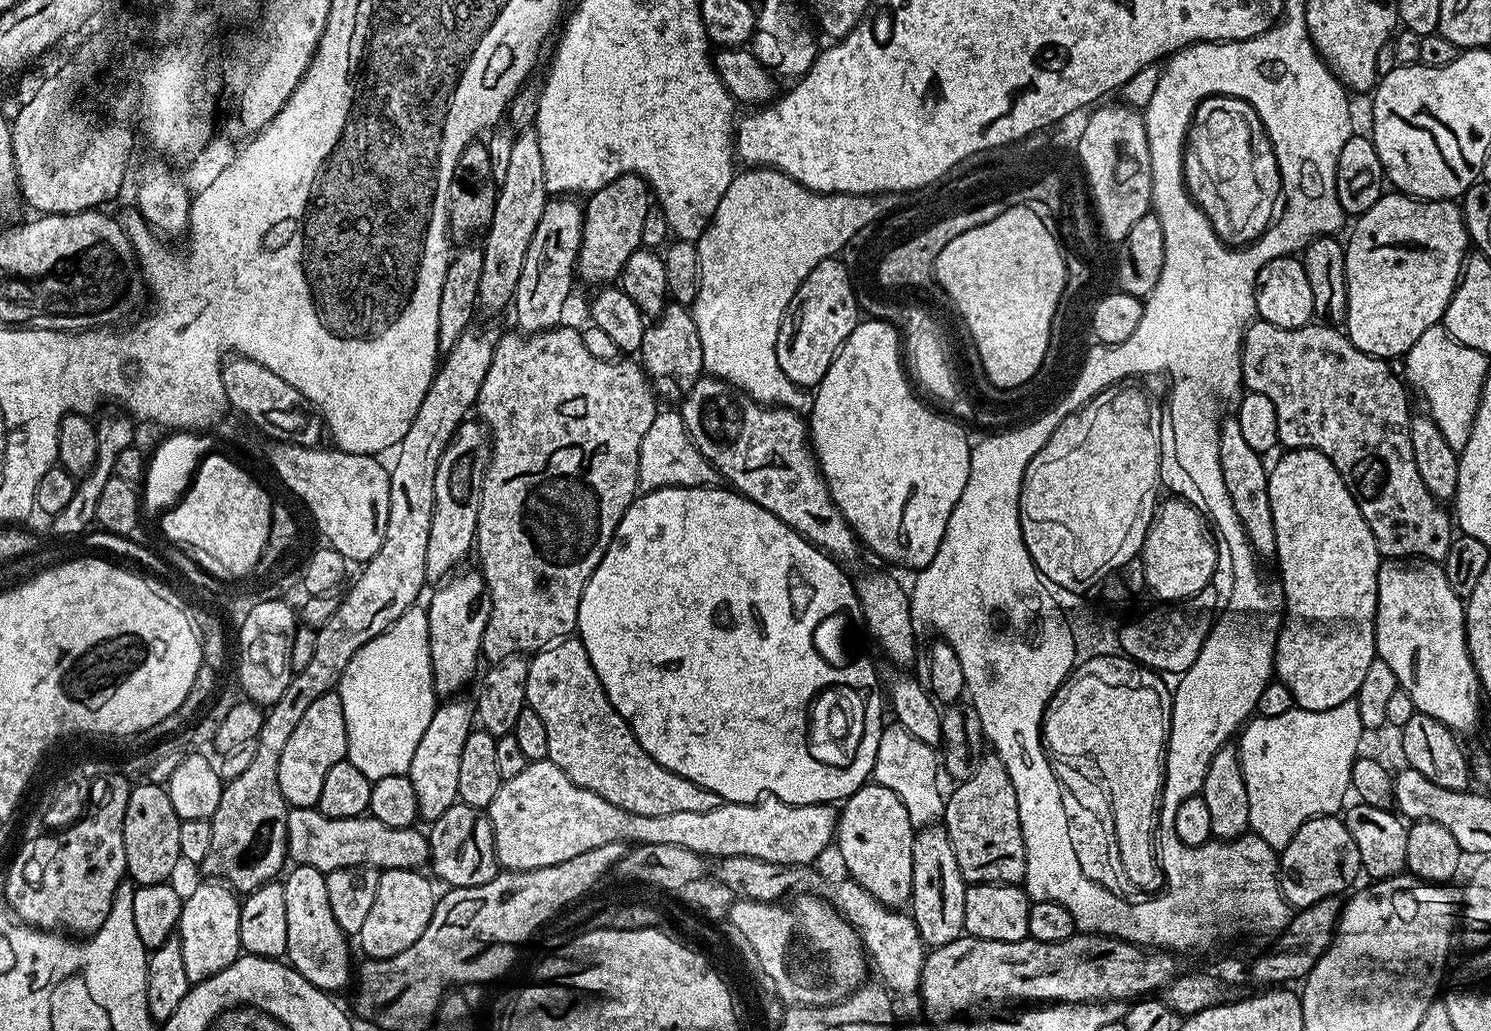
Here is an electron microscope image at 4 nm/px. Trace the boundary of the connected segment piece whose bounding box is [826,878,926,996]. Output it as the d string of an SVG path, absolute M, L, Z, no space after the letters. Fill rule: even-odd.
M843 878L832 884L826 893L826 899L845 920L855 929L866 949L867 959L871 967L885 980L893 993L901 992L908 996L920 987L920 975L926 955L926 945L920 939L919 930L907 911L885 908L862 886L858 886L851 878Z

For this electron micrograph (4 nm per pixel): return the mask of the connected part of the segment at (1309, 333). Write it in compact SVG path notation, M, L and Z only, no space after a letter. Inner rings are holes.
M1256 318L1244 332L1244 345L1240 348L1243 387L1250 392L1266 394L1266 398L1274 402L1280 444L1288 450L1318 450L1334 462L1338 474L1342 474L1346 486L1352 491L1354 502L1358 502L1366 526L1370 526L1374 534L1381 557L1443 562L1454 535L1454 520L1449 509L1447 512L1444 509L1447 507L1426 490L1422 477L1418 475L1418 466L1414 466L1414 450L1410 446L1413 413L1408 412L1409 389L1388 364L1391 363L1387 359L1358 350L1339 327L1327 322L1283 328Z

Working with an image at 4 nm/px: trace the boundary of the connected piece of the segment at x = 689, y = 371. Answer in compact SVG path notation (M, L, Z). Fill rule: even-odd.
M675 302L665 304L664 313L655 317L645 327L638 363L648 375L648 383L651 384L653 393L661 401L683 400L694 386L694 382L700 380L704 372L702 342L698 338L698 326L694 322L691 311L685 305Z

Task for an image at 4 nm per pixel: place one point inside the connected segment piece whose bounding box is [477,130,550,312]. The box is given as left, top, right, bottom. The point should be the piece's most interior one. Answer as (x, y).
(521, 198)

